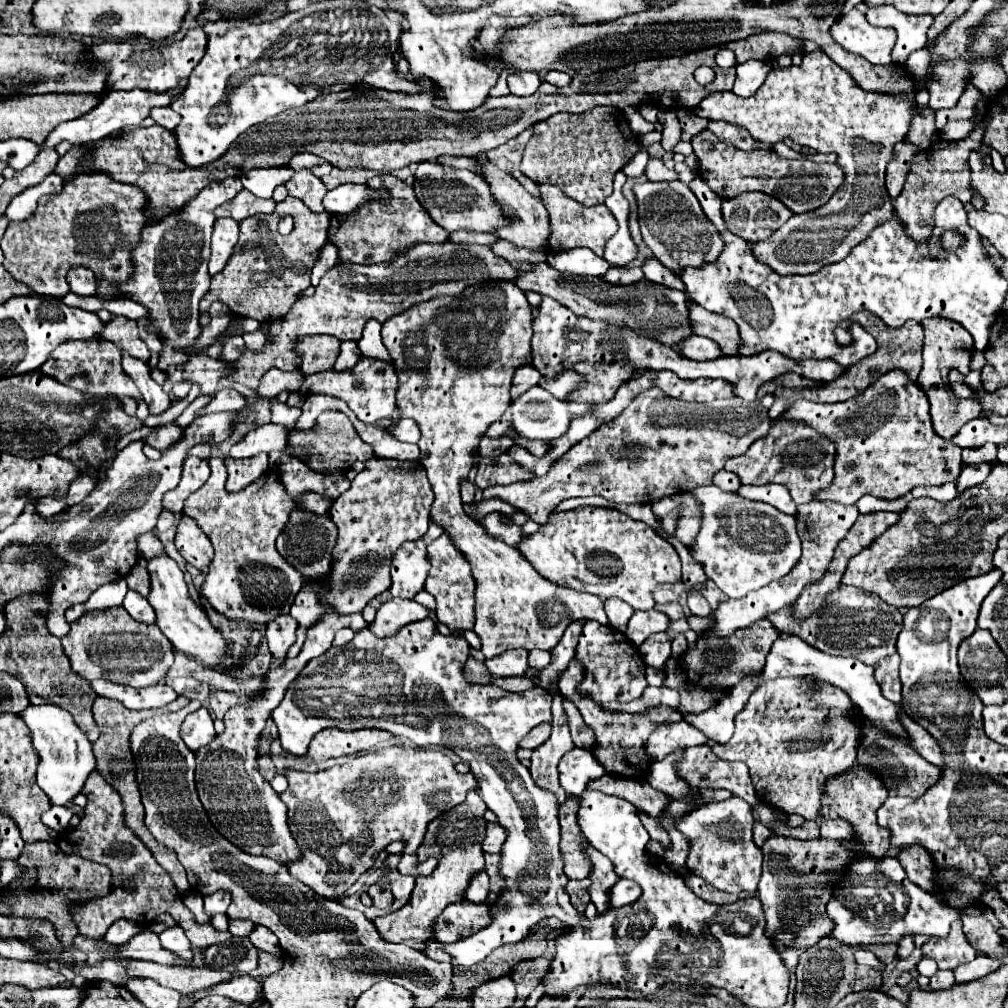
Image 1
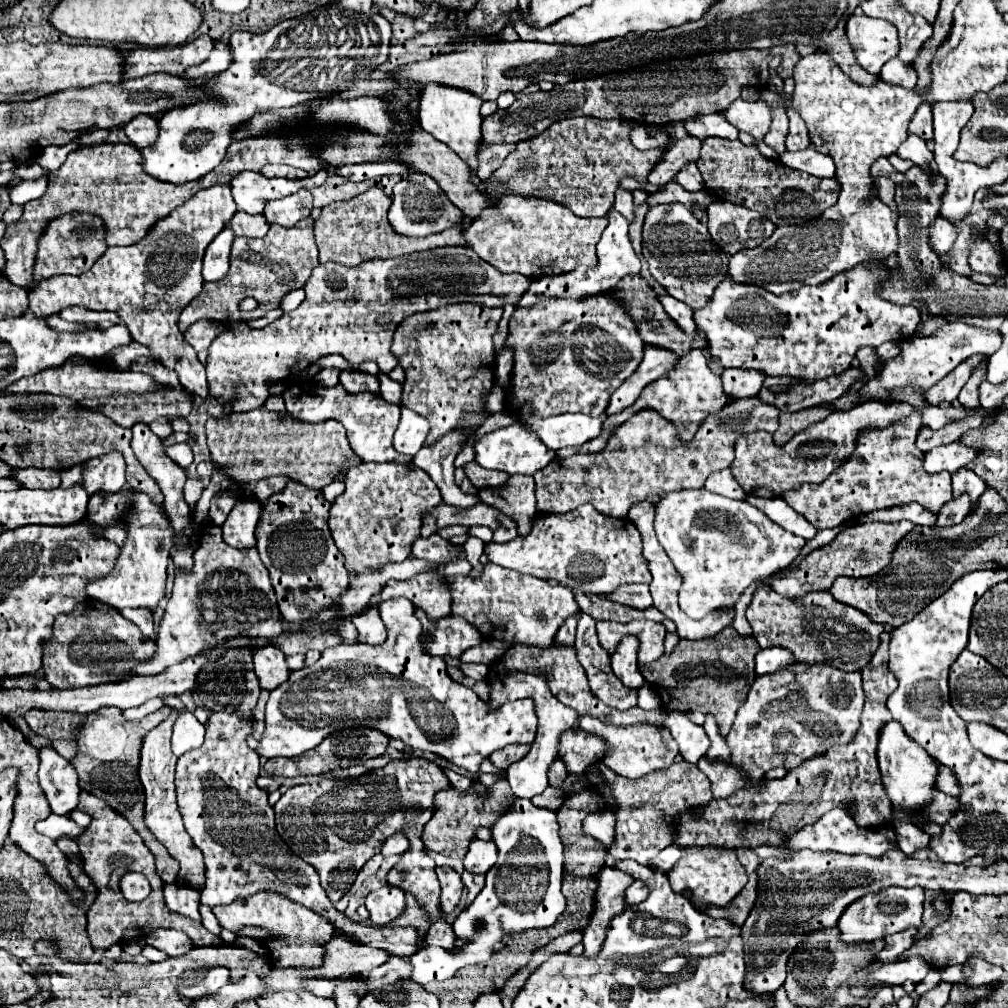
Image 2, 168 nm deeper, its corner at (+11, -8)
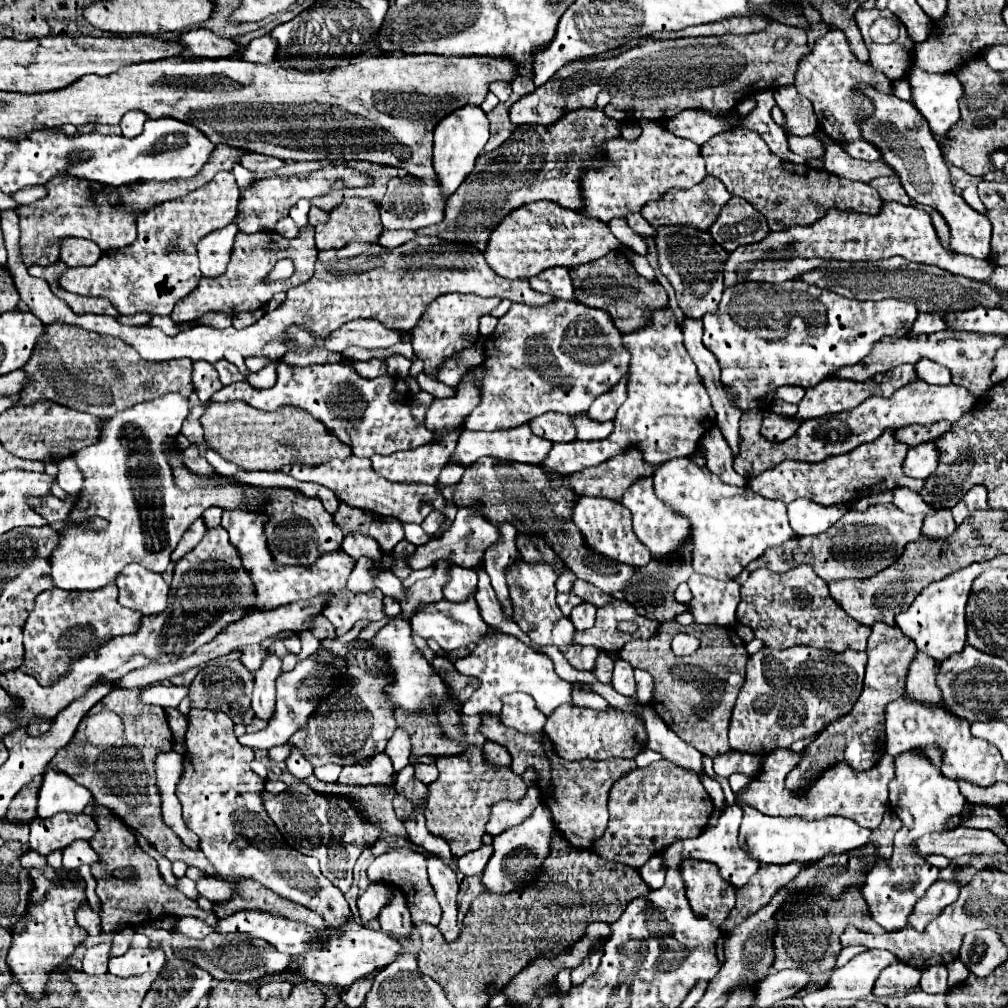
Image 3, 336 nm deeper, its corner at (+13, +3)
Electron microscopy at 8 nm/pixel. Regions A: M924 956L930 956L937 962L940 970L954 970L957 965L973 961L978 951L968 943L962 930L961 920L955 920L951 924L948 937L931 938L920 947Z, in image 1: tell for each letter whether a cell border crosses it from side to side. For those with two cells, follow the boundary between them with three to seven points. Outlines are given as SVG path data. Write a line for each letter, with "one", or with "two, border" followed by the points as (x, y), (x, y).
A: one

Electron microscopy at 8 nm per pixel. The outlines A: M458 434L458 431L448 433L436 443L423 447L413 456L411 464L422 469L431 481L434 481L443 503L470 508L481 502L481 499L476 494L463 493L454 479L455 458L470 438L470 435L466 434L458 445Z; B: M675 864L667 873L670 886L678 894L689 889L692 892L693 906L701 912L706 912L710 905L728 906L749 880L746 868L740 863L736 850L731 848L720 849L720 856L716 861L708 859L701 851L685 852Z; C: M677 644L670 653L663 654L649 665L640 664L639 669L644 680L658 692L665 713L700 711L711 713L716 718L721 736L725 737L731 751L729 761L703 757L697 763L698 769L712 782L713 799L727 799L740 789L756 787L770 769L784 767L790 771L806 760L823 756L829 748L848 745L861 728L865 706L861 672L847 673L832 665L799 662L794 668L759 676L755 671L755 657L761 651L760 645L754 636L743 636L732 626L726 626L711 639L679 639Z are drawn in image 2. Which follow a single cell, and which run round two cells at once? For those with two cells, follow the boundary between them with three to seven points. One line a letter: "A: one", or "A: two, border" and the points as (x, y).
A: one
B: one
C: two, border (759, 676), (749, 686), (746, 698), (735, 712), (734, 719), (725, 737)

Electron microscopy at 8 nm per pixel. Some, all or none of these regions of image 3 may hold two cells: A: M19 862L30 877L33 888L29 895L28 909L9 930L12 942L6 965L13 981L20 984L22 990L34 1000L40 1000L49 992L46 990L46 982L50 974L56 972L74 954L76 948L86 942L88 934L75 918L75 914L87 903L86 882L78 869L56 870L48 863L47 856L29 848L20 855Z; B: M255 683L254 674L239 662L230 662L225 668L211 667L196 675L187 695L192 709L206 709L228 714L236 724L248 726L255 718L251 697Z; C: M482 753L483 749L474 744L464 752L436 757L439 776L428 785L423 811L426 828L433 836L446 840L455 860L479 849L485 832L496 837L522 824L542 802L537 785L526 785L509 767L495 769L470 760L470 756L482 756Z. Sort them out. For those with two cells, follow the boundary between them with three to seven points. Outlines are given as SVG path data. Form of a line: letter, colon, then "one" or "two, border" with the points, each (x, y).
A: one
B: one
C: two, border (529, 786), (521, 798), (514, 800), (503, 799), (490, 809), (484, 826), (485, 831)

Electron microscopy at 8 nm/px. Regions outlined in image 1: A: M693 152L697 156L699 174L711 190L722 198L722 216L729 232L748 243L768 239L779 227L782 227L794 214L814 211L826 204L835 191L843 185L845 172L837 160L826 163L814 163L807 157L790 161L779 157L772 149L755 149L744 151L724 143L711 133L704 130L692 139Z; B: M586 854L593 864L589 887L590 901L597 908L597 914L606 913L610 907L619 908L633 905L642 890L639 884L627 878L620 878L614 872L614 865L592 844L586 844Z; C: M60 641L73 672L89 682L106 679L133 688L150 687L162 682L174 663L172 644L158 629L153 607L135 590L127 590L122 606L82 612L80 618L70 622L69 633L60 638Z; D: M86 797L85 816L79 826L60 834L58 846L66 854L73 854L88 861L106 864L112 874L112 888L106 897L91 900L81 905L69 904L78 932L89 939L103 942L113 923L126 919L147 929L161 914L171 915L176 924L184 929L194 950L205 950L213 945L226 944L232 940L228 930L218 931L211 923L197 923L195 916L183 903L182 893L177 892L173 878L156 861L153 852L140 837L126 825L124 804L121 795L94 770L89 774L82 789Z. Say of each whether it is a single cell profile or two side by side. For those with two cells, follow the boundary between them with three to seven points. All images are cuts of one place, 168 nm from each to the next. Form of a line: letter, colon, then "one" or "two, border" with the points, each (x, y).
A: two, border (722, 199), (731, 198), (748, 191), (765, 192), (776, 197), (793, 214)
B: two, border (620, 878), (609, 890), (609, 904), (611, 906)
C: two, border (122, 606), (137, 620), (155, 624)
D: one

